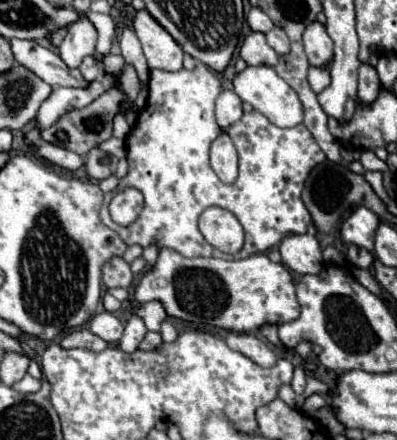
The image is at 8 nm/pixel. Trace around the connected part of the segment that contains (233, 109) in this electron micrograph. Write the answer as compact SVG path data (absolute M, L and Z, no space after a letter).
M221 91L221 95L217 97L217 123L219 127L225 131L229 125L233 125L235 121L241 119L243 115L243 101L233 93L233 91Z

